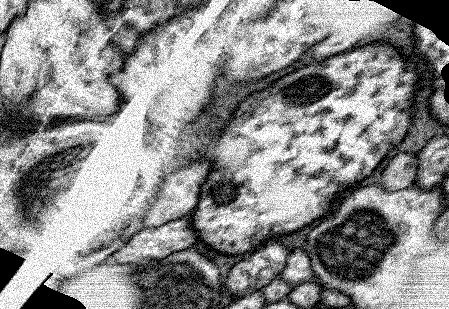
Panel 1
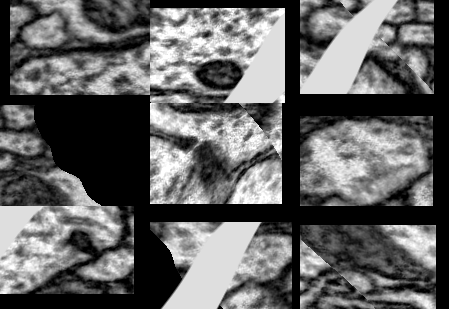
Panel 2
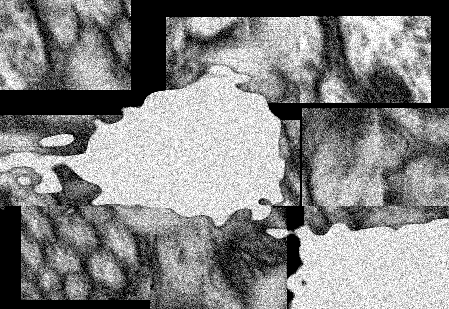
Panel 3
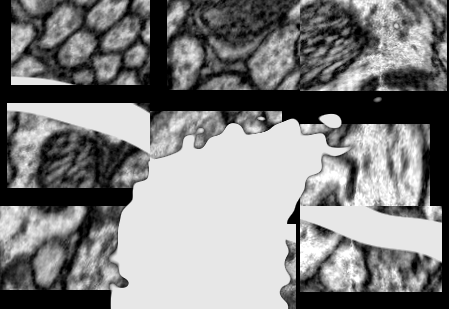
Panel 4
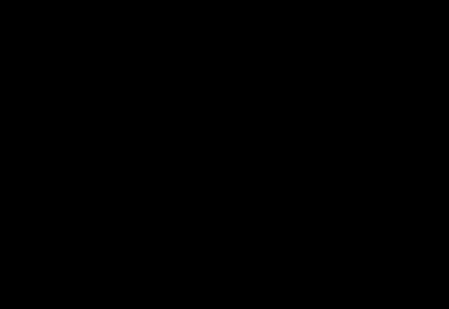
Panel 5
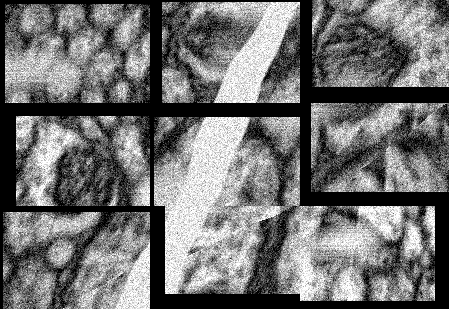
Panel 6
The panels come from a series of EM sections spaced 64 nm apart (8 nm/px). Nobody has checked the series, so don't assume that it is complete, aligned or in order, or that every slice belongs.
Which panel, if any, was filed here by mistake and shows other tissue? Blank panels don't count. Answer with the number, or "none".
none

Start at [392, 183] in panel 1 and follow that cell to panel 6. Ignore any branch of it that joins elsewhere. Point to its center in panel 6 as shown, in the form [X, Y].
[57, 255]

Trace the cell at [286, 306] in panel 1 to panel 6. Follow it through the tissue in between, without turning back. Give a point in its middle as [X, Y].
[107, 66]

